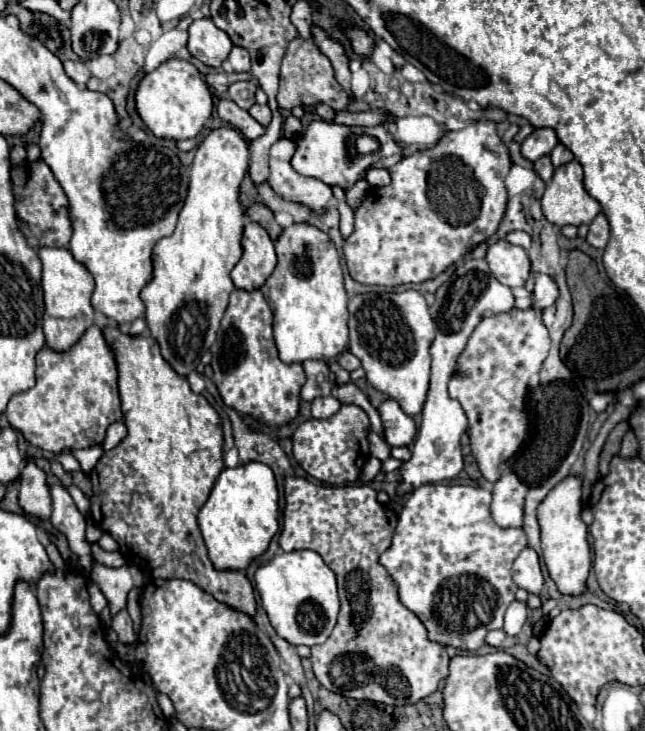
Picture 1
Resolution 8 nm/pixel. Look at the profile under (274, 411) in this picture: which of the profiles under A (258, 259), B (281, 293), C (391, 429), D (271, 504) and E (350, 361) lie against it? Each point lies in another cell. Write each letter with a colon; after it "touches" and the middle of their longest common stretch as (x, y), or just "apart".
A: touches (247, 290)
B: touches (272, 331)
C: apart
D: apart
E: apart

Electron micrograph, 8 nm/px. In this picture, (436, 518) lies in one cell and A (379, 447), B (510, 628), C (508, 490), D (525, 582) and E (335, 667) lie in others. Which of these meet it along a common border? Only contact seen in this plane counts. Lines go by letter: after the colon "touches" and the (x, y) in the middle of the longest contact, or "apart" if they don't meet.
A: apart
B: touches (504, 613)
C: touches (492, 516)
D: touches (512, 566)
E: touches (397, 589)

